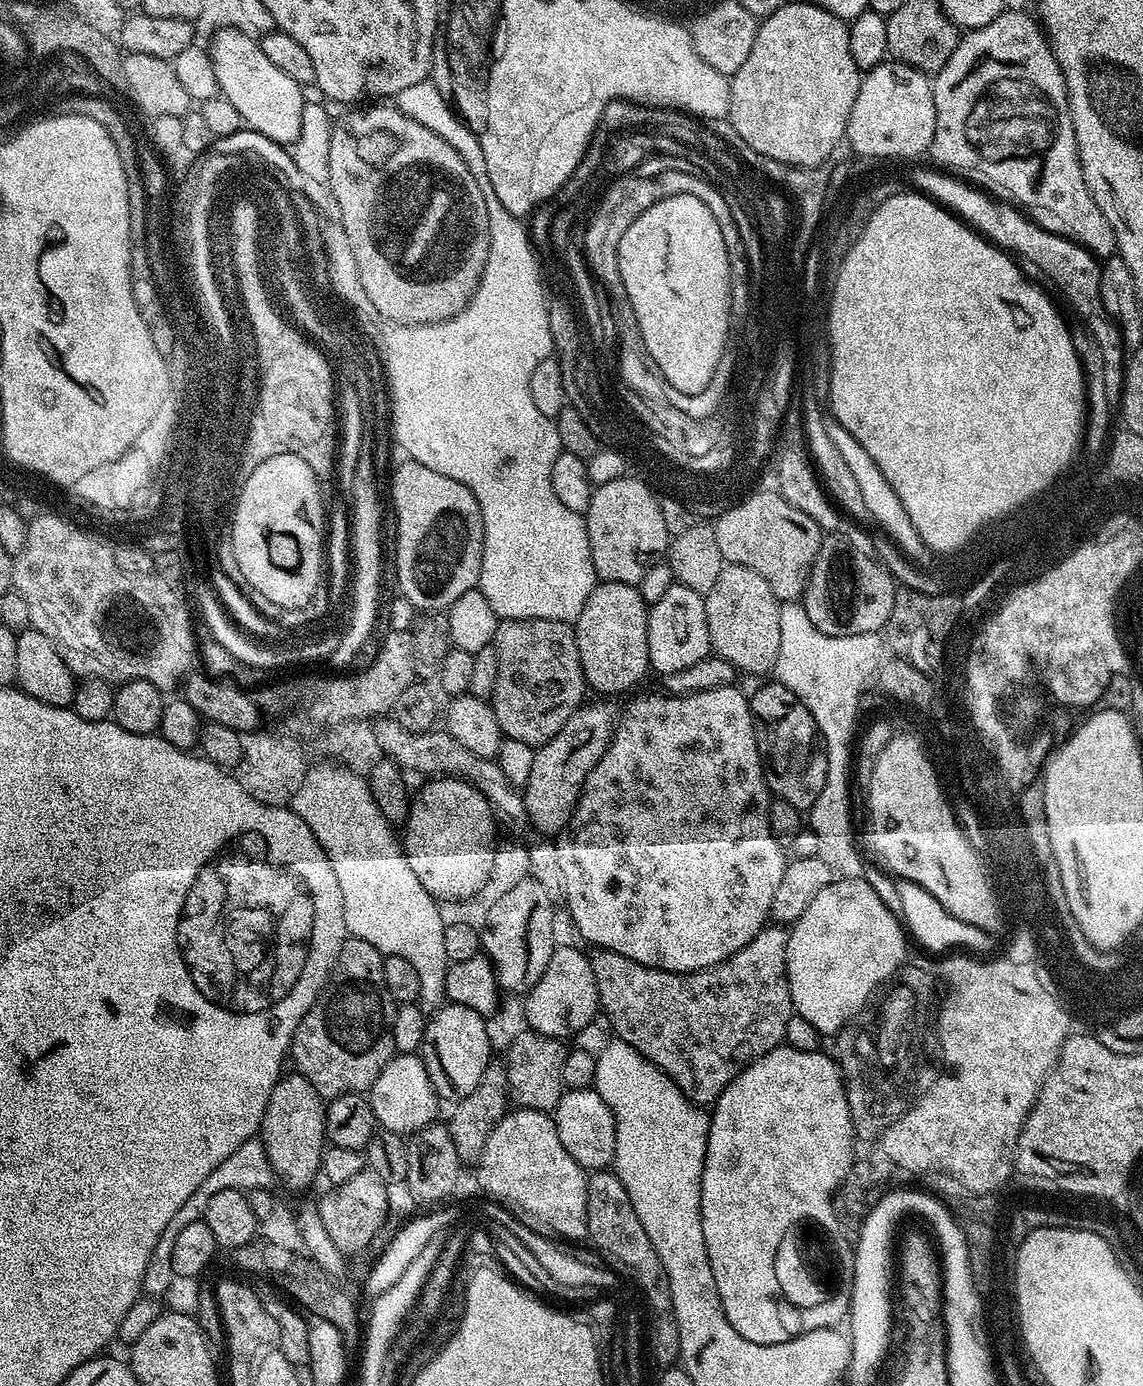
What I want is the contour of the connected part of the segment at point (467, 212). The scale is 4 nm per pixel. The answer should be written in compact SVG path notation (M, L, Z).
M360 106L355 111L348 110L341 120L337 119L330 134L330 170L326 177L328 188L336 199L336 208L340 211L340 224L344 227L346 247L358 266L358 278L362 278L362 290L366 290L366 298L378 310L381 321L389 324L437 324L443 320L454 318L470 302L480 285L480 279L486 266L486 258L490 250L490 226L486 214L486 202L482 198L482 190L478 190L478 182L474 182L474 174L458 158L454 146L450 142L442 142L434 130L426 130L422 122L416 122L400 112L396 106Z

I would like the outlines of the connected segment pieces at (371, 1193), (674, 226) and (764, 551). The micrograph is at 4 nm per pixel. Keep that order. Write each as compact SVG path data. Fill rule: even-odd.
M365 1170L354 1174L350 1182L331 1185L329 1192L318 1201L322 1226L330 1234L334 1246L345 1254L360 1252L380 1232L380 1227L388 1220L389 1185L378 1179L373 1172Z
M672 196L665 200L652 200L645 212L640 212L628 224L628 229L618 236L618 270L622 282L626 286L626 294L630 306L636 315L640 333L644 339L644 351L647 359L651 361L657 373L662 377L663 383L673 393L679 394L682 390L692 390L703 386L706 374L712 373L715 356L720 356L720 349L727 344L727 333L724 330L724 304L720 302L720 236L712 236L712 218L714 214L696 196Z
M775 496L748 500L744 508L737 508L714 520L718 550L722 550L725 561L746 566L754 570L754 574L766 578L766 586L774 590L777 600L781 602L799 601L803 597L810 570L818 558L818 550L825 537L825 533L820 532L820 524L817 517L788 508Z

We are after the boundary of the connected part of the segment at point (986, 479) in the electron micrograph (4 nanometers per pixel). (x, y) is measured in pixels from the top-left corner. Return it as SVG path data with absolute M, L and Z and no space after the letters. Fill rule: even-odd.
M892 198L892 204L884 201L877 210L879 210L880 216L875 216L876 220L869 216L863 222L862 226L867 228L868 232L860 229L864 240L860 240L860 244L856 244L856 252L852 252L852 256L848 256L848 264L844 264L844 276L840 276L840 288L836 288L836 308L832 308L832 333L827 337L830 341L830 364L832 360L832 384L830 380L832 412L836 415L833 416L835 423L841 424L847 432L854 434L854 438L860 443L862 450L866 450L866 454L870 454L870 458L874 458L874 466L878 466L878 470L882 470L886 482L890 482L890 486L894 486L894 494L898 494L902 506L906 506L906 514L910 514L910 522L914 522L914 530L918 530L922 542L933 553L937 553L941 549L953 549L954 542L958 542L962 538L962 534L970 531L970 526L976 525L980 520L988 520L988 516L994 515L994 510L998 507L996 492L1008 492L1004 494L1012 504L1016 504L1016 500L1024 500L1024 496L1028 496L1028 492L1036 492L1036 488L1040 488L1040 484L1044 484L1044 480L1048 480L1048 476L1052 476L1052 472L1059 467L1059 463L1063 462L1064 452L1072 452L1072 420L1080 420L1081 403L1086 399L1086 391L1084 392L1086 373L1084 374L1080 369L1080 356L1076 353L1076 344L1071 340L1072 336L1068 333L1068 328L1064 325L1059 310L1052 305L1051 298L1038 285L1027 284L1026 281L1020 280L1020 268L1018 265L1012 264L1011 255L996 256L997 245L982 238L979 232L973 230L955 215L950 214L949 209L931 198L917 198L910 206L896 204L896 200Z

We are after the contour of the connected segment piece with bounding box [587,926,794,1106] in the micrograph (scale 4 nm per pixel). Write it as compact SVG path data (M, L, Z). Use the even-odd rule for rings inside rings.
M765 926L745 946L738 950L729 960L723 960L720 964L714 965L703 972L663 972L661 968L647 968L644 964L634 962L622 954L614 954L605 948L597 948L587 953L590 962L590 970L594 970L594 982L598 986L598 998L600 999L600 1008L608 1015L608 1020L612 1023L612 1028L617 1037L625 1040L630 1046L634 1046L643 1054L654 1066L661 1068L672 1081L678 1085L684 1095L694 1104L701 1106L715 1105L716 1099L724 1093L724 1088L733 1078L745 1068L747 1064L753 1064L762 1054L770 1050L781 1047L785 1043L786 1022L794 1014L792 999L790 998L790 986L788 985L788 963L786 962L786 950L788 949L788 932L780 926Z

